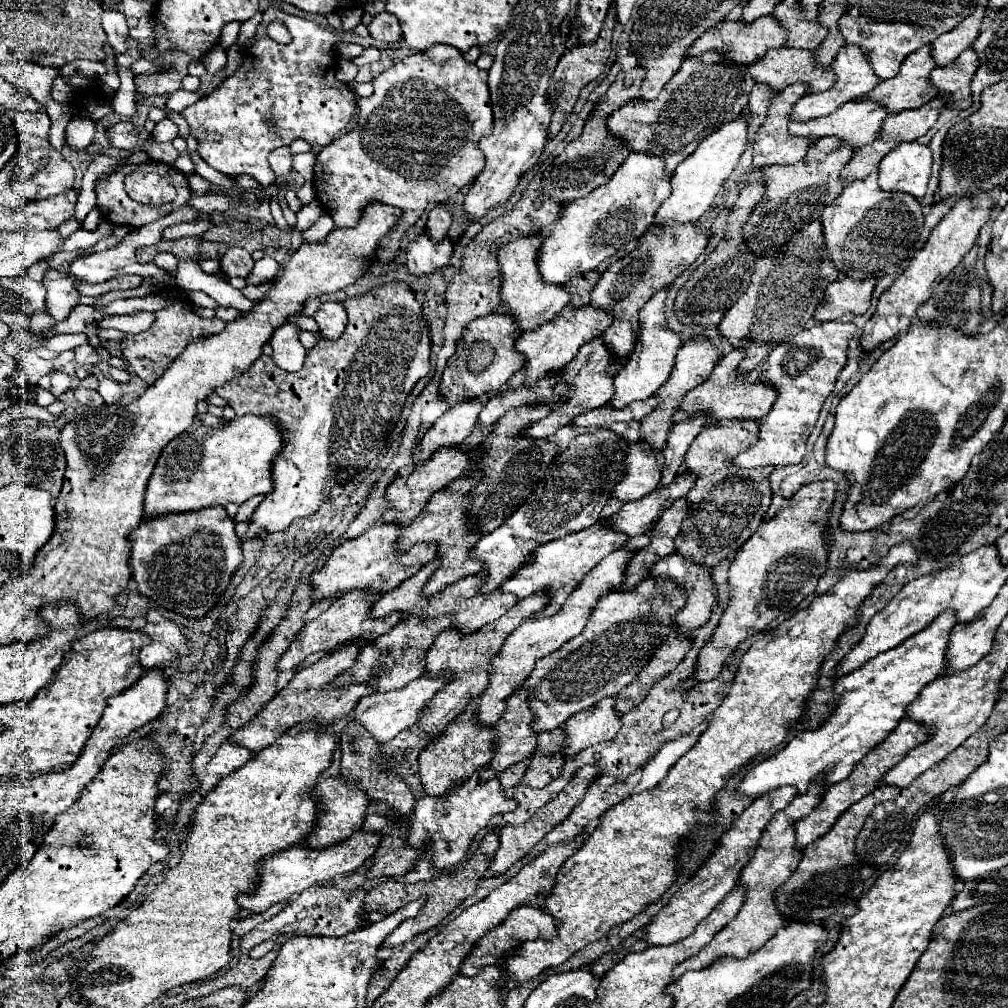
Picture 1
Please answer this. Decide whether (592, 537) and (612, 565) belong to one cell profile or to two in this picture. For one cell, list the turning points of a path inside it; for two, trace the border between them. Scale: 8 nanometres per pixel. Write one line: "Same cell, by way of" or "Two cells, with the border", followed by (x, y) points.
Two cells, with the border (585, 575), (593, 570), (595, 566), (598, 566), (599, 562), (603, 561), (603, 558), (607, 558), (609, 554), (626, 546), (629, 541)

